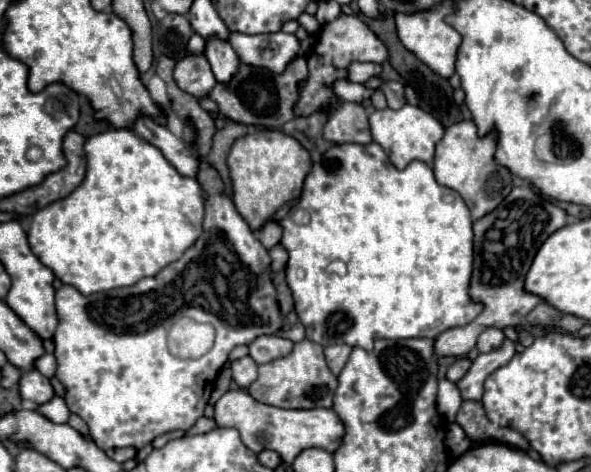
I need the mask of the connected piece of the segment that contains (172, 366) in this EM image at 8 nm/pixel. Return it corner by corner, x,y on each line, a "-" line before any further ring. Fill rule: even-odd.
201,159
197,181
209,195
205,203
203,235
181,255
181,259
131,287
83,295
75,287
63,285
55,295
59,315
59,327
53,337
57,359
55,375
65,387
69,411
87,423
89,435
103,451
119,447
135,447
139,451
163,433
191,429
197,419
203,417
217,375
229,359
229,353
237,345
249,345
259,335
273,335
283,327
283,315
279,313
275,287
271,283
271,257
267,249
225,195
219,173
205,159
-
181,317
191,317
215,327
215,345
199,359
175,357
167,347
167,333

